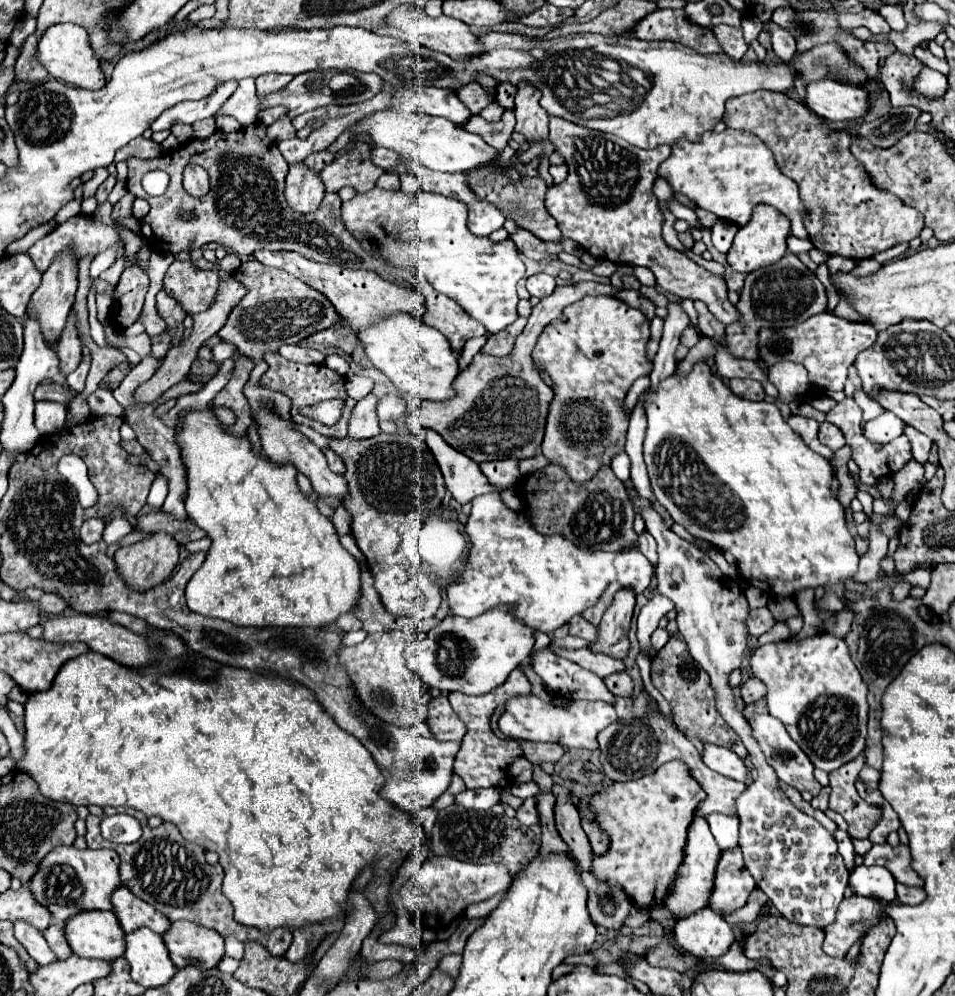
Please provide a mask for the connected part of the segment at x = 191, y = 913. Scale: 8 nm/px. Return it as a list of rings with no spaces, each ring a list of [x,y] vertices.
[[[117,809],[123,813],[133,815],[141,827],[143,827],[143,835],[139,841],[129,843],[129,845],[119,845],[119,843],[109,843],[101,837],[99,831],[99,823],[101,819],[95,815],[87,817],[87,847],[89,849],[115,849],[119,853],[119,875],[121,875],[121,883],[125,887],[129,887],[137,897],[141,897],[143,901],[147,901],[149,905],[153,905],[157,911],[161,911],[165,917],[169,917],[171,921],[177,919],[187,919],[193,921],[197,925],[215,929],[217,933],[221,933],[223,937],[227,935],[237,935],[241,941],[259,941],[271,955],[285,955],[285,951],[291,945],[291,929],[289,927],[279,927],[271,933],[263,933],[255,927],[243,927],[241,923],[235,923],[233,917],[233,907],[231,901],[221,893],[221,881],[223,881],[223,869],[221,865],[209,865],[205,861],[205,849],[189,843],[181,837],[179,829],[173,823],[161,823],[157,829],[149,829],[147,827],[147,817],[139,811],[133,809]]]

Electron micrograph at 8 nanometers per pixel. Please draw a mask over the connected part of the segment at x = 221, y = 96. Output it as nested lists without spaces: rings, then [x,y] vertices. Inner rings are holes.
[[[229,79],[227,83],[221,83],[219,89],[215,89],[207,99],[199,99],[199,101],[183,101],[171,109],[167,109],[165,113],[161,113],[157,117],[157,121],[151,125],[151,131],[163,131],[167,127],[171,127],[175,121],[177,123],[187,123],[191,125],[193,121],[199,119],[207,119],[213,117],[223,103],[235,93],[239,81],[237,79]]]

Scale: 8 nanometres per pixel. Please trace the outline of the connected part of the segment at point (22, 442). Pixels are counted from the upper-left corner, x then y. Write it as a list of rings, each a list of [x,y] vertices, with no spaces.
[[[27,321],[25,323],[25,347],[23,347],[19,363],[15,365],[15,379],[13,379],[11,387],[7,389],[7,393],[1,397],[1,403],[5,407],[5,419],[3,419],[3,427],[1,427],[3,449],[9,449],[9,451],[27,449],[29,451],[37,443],[39,431],[33,425],[33,405],[35,405],[33,391],[45,379],[53,379],[53,383],[65,385],[65,377],[59,373],[57,353],[45,345],[37,323]]]

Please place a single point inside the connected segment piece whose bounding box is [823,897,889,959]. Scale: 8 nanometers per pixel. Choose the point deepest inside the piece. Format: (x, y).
(856, 914)

